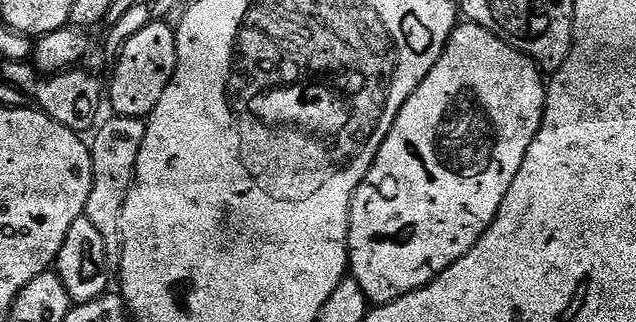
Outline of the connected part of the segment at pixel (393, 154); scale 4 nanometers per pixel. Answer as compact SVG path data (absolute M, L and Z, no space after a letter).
M459 23L458 27L454 29L450 40L439 54L438 60L431 65L413 94L406 99L404 106L398 111L397 118L394 119L393 126L390 127L390 132L384 138L368 174L362 179L362 185L354 191L350 207L350 233L348 234L349 271L364 290L366 299L370 301L371 305L381 306L409 292L427 288L441 272L448 270L448 266L452 266L460 258L464 258L464 254L468 254L468 250L472 250L472 246L476 246L476 242L480 242L480 238L486 233L488 226L492 226L492 222L504 202L504 194L508 194L508 190L512 186L512 178L516 178L516 170L520 170L520 162L524 162L524 154L528 154L528 146L532 146L542 125L542 115L546 109L547 85L544 83L544 76L542 80L541 74L543 75L543 73L540 71L539 65L535 64L525 52L515 47L509 39L503 38L497 31L487 27L485 23L469 23Z

